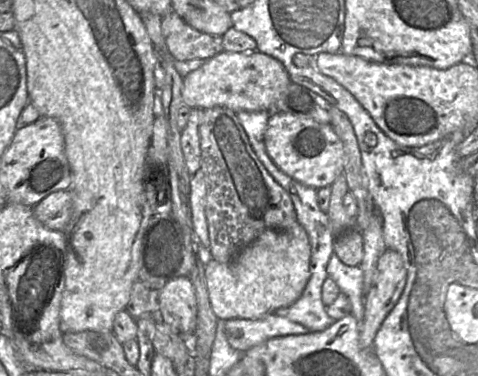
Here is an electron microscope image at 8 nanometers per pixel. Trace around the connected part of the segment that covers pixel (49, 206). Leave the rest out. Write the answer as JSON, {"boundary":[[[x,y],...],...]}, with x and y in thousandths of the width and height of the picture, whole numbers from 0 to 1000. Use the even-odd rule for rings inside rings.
{"boundary":[[[149,503],[123,505],[71,545],[69,566],[94,604],[134,614],[149,580],[151,545]]]}

